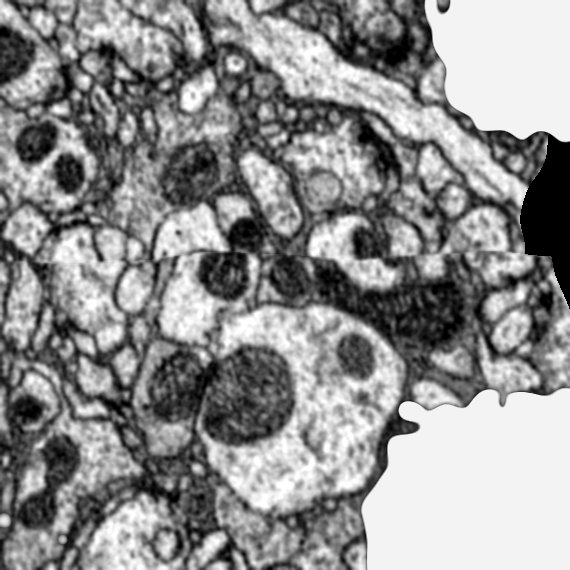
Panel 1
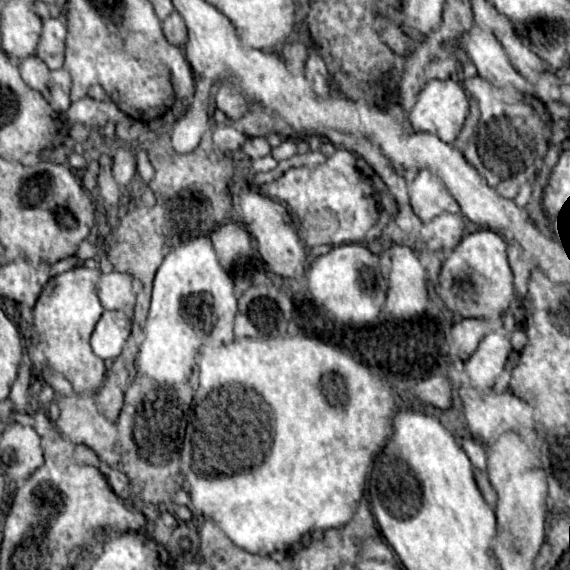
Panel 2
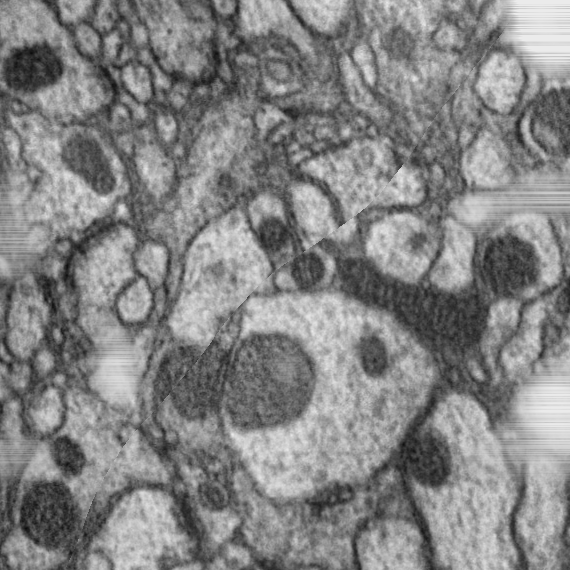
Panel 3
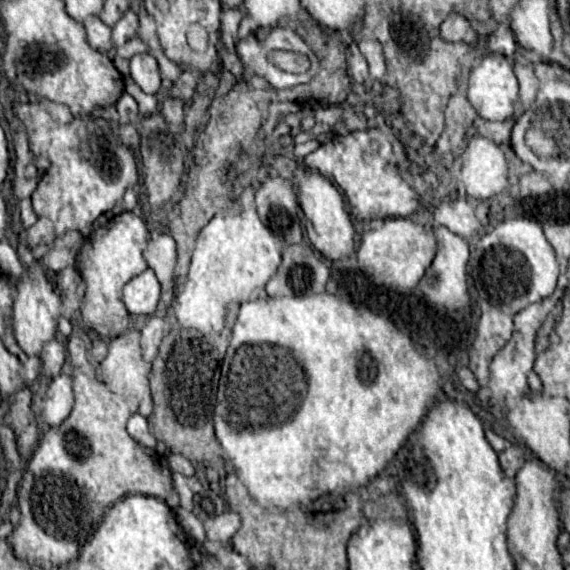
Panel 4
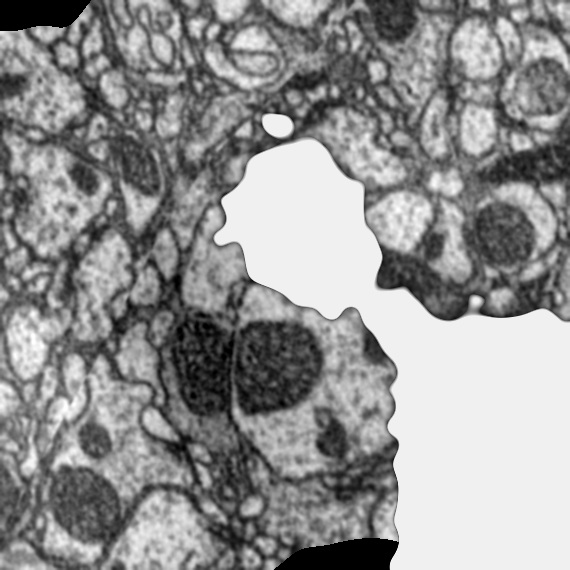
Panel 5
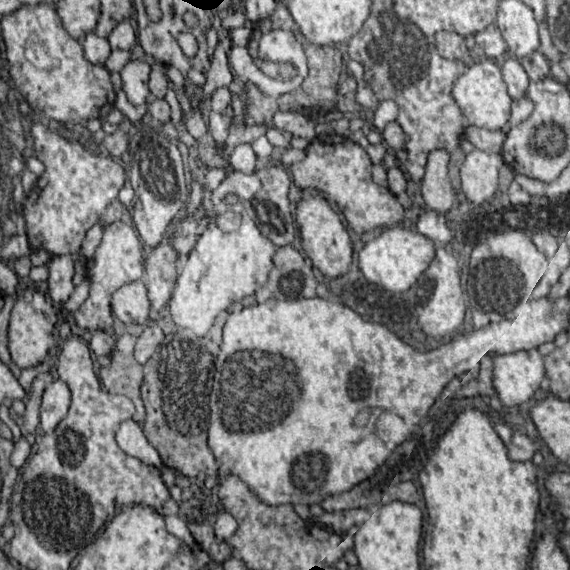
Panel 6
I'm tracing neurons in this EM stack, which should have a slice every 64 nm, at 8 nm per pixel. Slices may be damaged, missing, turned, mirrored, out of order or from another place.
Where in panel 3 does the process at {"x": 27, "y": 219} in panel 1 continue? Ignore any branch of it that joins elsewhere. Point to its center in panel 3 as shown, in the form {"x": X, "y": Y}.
{"x": 37, "y": 243}

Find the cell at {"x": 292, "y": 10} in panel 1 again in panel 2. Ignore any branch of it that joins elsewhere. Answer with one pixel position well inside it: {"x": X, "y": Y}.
{"x": 295, "y": 54}

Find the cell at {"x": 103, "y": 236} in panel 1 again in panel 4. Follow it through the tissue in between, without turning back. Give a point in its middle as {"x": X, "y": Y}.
{"x": 160, "y": 254}

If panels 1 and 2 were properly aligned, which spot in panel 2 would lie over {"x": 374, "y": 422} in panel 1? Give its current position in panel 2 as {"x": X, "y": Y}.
{"x": 356, "y": 456}

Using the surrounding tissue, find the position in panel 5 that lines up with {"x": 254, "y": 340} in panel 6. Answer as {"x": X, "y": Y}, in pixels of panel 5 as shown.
{"x": 268, "y": 312}

